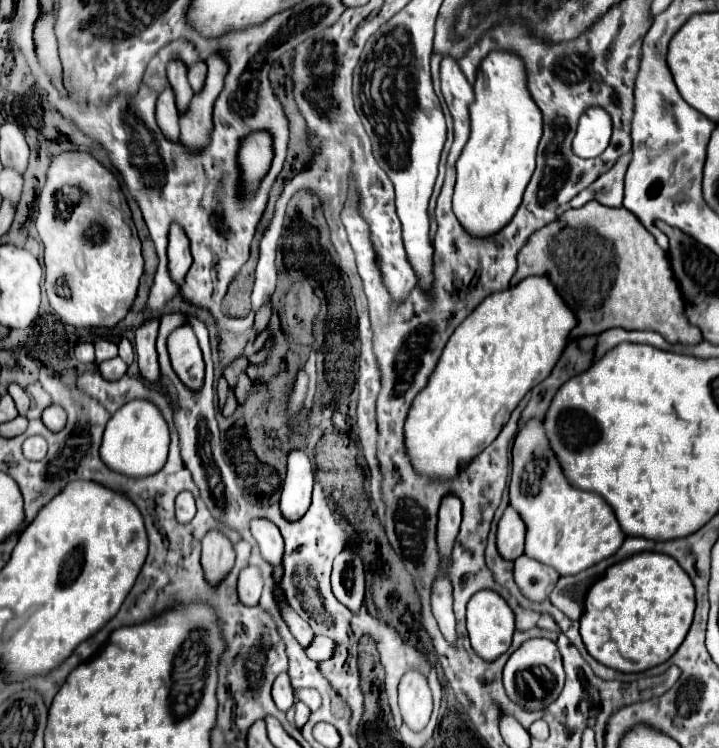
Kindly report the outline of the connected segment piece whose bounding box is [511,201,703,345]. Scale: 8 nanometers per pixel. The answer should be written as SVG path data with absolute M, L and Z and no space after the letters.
M589 201L579 209L565 211L559 219L529 237L517 255L517 263L511 287L531 275L547 277L577 317L577 327L569 333L573 339L621 327L657 331L669 343L697 345L703 341L701 331L691 327L683 313L683 297L673 277L667 253L625 207L613 209Z

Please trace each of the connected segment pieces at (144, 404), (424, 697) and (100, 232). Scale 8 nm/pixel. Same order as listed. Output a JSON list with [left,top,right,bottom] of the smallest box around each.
[[101,399,169,477],[399,671,433,731],[35,153,143,327]]

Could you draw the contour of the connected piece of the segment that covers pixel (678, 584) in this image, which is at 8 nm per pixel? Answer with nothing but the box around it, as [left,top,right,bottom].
[581,551,695,673]

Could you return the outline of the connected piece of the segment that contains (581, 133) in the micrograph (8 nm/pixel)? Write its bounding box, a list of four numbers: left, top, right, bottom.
[573,105,613,159]

